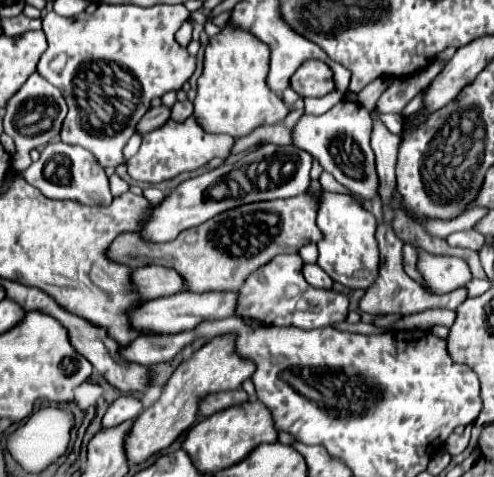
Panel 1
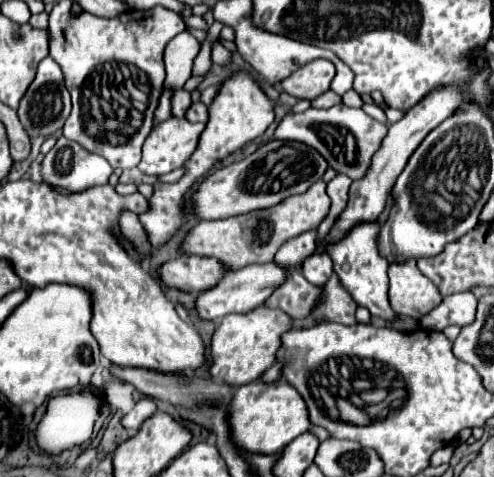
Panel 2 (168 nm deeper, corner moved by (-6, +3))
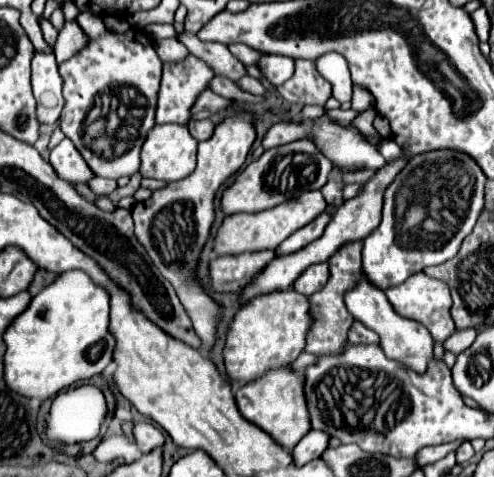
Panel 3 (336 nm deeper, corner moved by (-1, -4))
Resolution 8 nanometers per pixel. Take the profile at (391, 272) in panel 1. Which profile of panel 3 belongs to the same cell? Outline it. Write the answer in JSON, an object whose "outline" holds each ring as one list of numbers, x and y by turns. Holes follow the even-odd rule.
{"outline":[[413,274,403,284,387,288,385,296,389,298,393,310,399,316,421,322,431,332,433,340,447,340,447,336,451,336,451,332,455,330,455,324,453,324,453,320,449,316,449,304,451,304,449,288,441,280,431,280,425,274]]}

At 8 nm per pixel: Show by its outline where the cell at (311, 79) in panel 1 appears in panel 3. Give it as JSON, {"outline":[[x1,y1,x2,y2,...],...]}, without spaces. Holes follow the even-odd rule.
{"outline":[[295,60,295,74,277,86,277,94,287,104,319,104,331,96,331,84,315,70,313,60]]}

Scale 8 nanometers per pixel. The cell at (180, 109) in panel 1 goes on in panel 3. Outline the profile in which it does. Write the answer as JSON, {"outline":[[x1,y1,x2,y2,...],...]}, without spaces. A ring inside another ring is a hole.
{"outline":[[191,118,187,122,187,128,189,128,191,136,195,136,197,140,207,140,207,136,211,136,211,132,213,132,213,122,209,118,205,118,205,120,193,120]]}

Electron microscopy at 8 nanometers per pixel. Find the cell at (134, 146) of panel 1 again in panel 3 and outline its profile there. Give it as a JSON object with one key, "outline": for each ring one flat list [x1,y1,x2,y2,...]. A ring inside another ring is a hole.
{"outline":[[187,56,187,60,179,64,163,64,155,122,185,124,189,120,189,108,195,102,195,96,207,88,211,78,211,68,193,56]]}

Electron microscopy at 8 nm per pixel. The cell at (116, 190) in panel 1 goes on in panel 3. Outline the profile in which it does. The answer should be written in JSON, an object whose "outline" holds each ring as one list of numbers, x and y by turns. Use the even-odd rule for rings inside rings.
{"outline":[[95,176,95,180,91,180,89,186,91,186,93,192,97,192,97,194,101,194,101,196,107,196,107,194,111,194,111,192,117,188,117,182,115,182,115,180,107,180,107,178]]}

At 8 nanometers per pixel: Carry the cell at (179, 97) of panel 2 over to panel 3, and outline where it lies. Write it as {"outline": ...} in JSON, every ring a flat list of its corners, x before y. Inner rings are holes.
{"outline":[[203,90,199,96,197,96,197,100,195,100,195,104,191,106,191,114,195,114,195,112,199,112,199,110,221,110,221,108,229,108,231,104,229,104,229,100,225,100,225,98,221,98,221,96,217,96,217,94,213,94,211,90]]}

